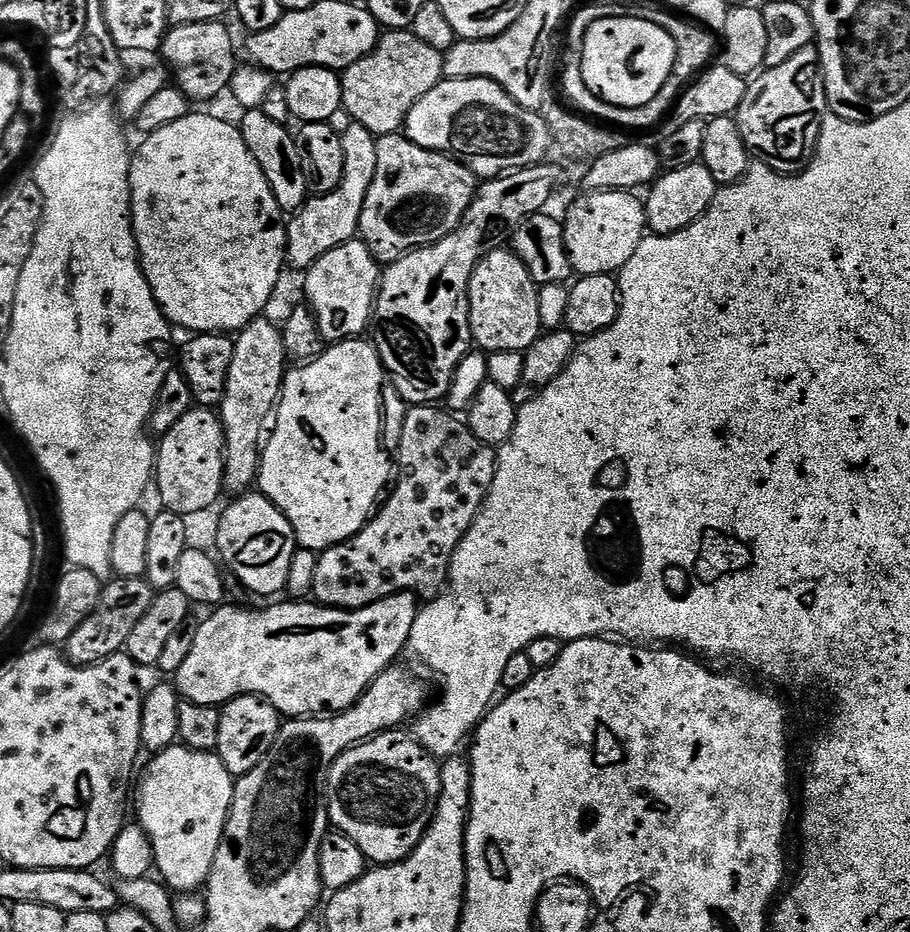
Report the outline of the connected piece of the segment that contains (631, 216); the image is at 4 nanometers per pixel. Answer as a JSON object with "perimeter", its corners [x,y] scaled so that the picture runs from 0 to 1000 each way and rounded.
{"perimeter":[[[646,206],[625,221],[624,233],[618,236],[620,259],[629,286],[637,296],[677,294],[692,281],[712,245],[709,216],[701,211],[692,206]]]}

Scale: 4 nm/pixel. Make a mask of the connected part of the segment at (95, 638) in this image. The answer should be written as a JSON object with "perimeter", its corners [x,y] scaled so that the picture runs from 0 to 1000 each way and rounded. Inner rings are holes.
{"perimeter":[[[127,620],[115,626],[108,650],[103,650],[99,663],[95,663],[95,667],[90,667],[90,672],[86,672],[86,676],[81,676],[81,680],[77,680],[77,685],[68,693],[75,711],[93,717],[137,698],[147,672],[152,672],[156,659],[160,659],[160,655],[165,655],[168,638],[168,631],[158,620],[152,622]]]}

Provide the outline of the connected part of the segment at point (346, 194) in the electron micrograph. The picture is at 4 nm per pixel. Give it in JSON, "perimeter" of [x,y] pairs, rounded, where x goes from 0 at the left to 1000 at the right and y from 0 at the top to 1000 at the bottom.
{"perimeter":[[[390,131],[384,134],[382,138],[374,142],[376,170],[378,171],[376,195],[367,204],[363,204],[363,208],[340,212],[329,227],[315,237],[316,263],[312,265],[312,277],[318,289],[337,290],[342,283],[349,281],[349,277],[354,277],[354,273],[363,273],[363,268],[392,256],[398,234],[398,221],[402,217],[402,208],[407,208],[407,195],[411,195],[411,182],[415,182],[415,157],[413,156],[415,147],[407,139],[402,139],[402,135]]]}

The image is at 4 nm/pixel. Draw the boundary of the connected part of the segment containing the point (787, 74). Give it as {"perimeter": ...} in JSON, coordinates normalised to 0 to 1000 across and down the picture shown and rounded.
{"perimeter":[[[896,50],[877,54],[859,71],[840,73],[823,89],[815,114],[807,128],[823,164],[834,175],[846,178],[863,189],[882,185],[897,163],[901,136],[910,120],[910,106],[902,78],[901,58]]]}

